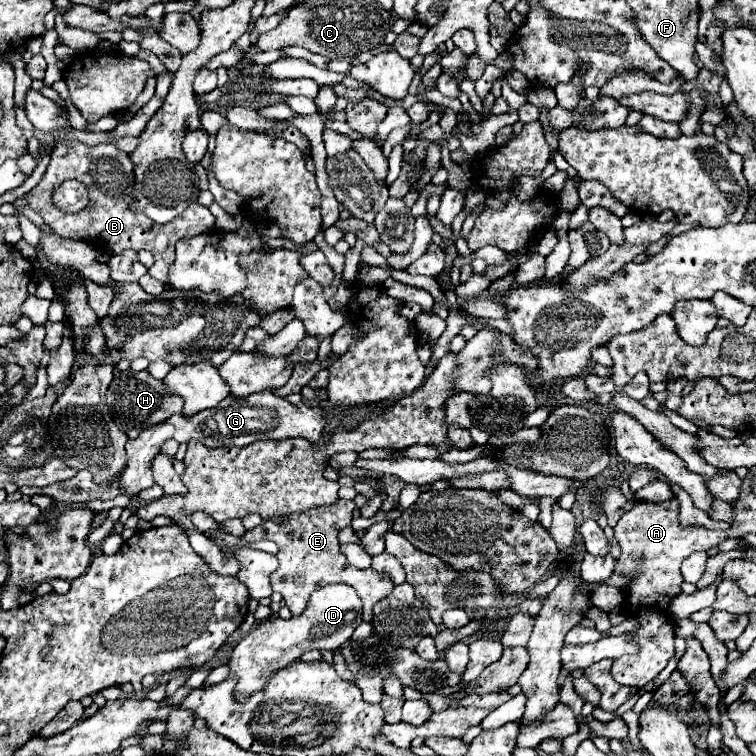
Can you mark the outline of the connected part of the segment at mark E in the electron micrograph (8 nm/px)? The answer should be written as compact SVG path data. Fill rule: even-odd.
M338 499L328 509L312 511L312 517L308 513L300 513L300 517L292 517L292 521L288 521L288 525L276 525L272 521L264 521L262 525L254 527L252 531L246 531L240 537L244 541L244 545L250 545L250 543L260 541L260 539L270 539L278 545L276 557L279 566L270 575L270 583L272 583L272 589L282 595L282 599L288 605L288 609L292 611L292 615L300 615L304 611L308 597L316 589L320 589L328 583L346 583L346 585L352 585L358 591L358 595L364 603L362 617L364 617L364 621L370 623L374 603L378 603L382 597L386 597L392 591L394 583L390 581L388 575L376 573L372 569L350 567L348 561L346 561L346 555L340 551L338 533L340 533L340 529L350 525L354 507L356 507L354 501Z

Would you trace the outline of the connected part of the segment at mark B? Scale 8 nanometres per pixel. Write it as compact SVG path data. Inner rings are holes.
M60 127L50 131L50 135L56 139L56 147L50 155L48 169L42 177L42 181L30 191L28 205L42 215L42 219L52 227L52 231L60 237L68 239L90 239L98 247L120 253L124 249L146 249L154 255L156 263L152 269L148 269L148 275L158 279L160 283L168 281L168 267L174 261L174 245L182 237L192 237L206 233L214 225L214 217L208 211L208 207L202 207L200 203L188 205L176 221L170 221L166 225L158 225L146 215L136 215L128 209L132 201L132 161L126 153L116 149L114 145L96 145L88 147L76 139L72 139L72 127ZM66 179L78 179L84 185L88 185L90 193L90 207L82 209L76 215L62 215L50 201L52 189L56 189Z

